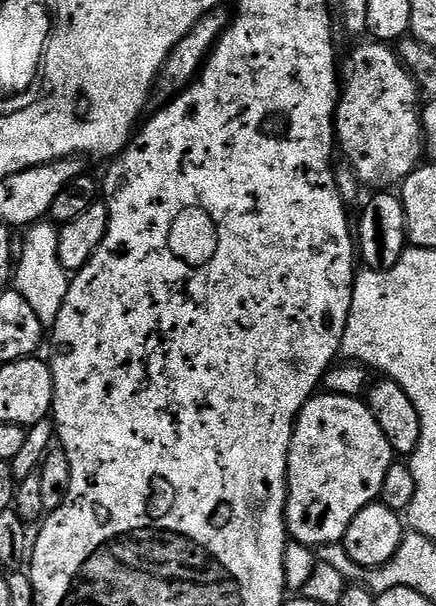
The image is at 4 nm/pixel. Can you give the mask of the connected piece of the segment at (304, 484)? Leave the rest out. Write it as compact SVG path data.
M324 392L305 403L295 418L295 430L287 456L287 531L292 542L310 547L340 544L349 531L349 523L366 505L380 500L385 471L393 463L393 454L385 431L371 414L371 409L358 397L338 397Z

